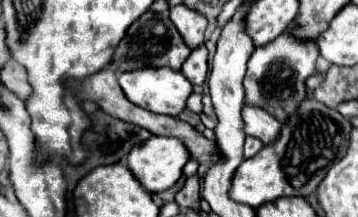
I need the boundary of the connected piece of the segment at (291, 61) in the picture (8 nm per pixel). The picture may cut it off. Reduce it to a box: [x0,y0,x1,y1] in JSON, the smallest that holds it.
[243,29,319,123]

